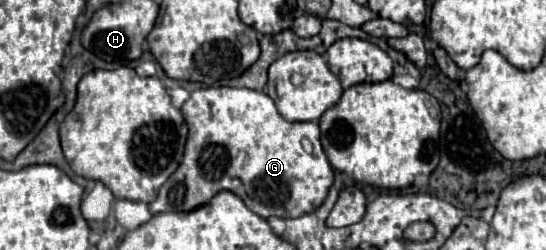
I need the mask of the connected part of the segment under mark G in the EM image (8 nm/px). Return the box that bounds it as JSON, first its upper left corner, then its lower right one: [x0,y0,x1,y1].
[150,87,334,217]

